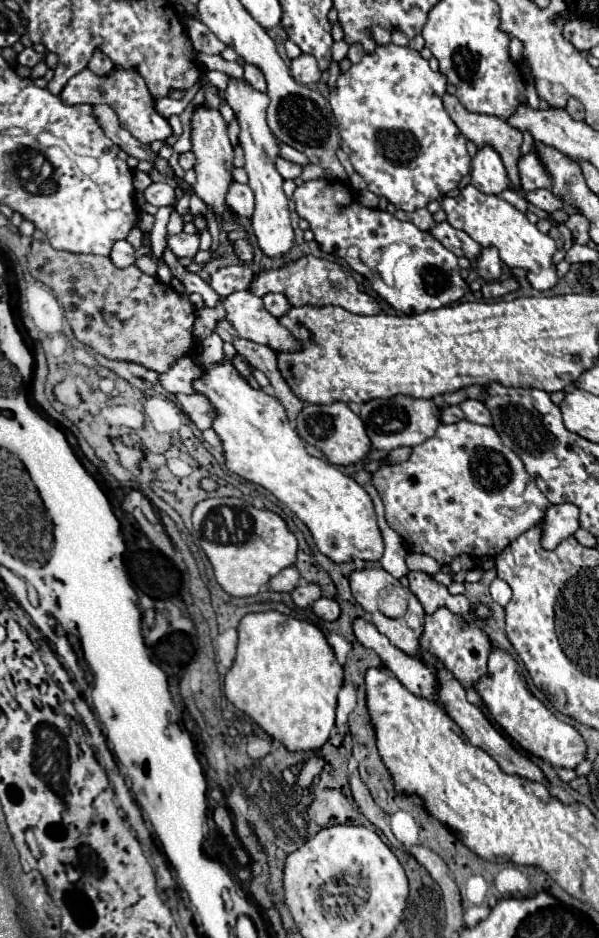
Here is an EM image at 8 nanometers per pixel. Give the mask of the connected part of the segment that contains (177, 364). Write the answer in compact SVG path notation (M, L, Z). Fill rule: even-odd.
M180 357L176 359L168 371L158 373L158 383L168 391L168 393L196 393L192 391L192 379L196 379L196 375L200 375L202 367L200 363L196 363L196 359L192 357Z

